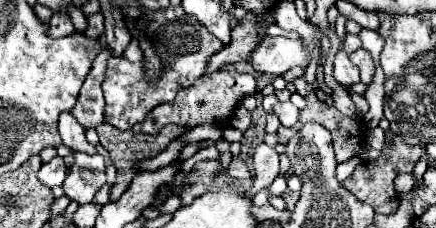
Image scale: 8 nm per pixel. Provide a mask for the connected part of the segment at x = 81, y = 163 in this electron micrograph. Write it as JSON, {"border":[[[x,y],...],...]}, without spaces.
{"border":[[[60,144],[57,153],[61,157],[73,155],[75,161],[69,169],[69,175],[63,183],[65,195],[69,195],[79,205],[89,203],[95,193],[105,185],[105,159],[103,155],[87,155],[87,153],[75,153],[64,144]]]}

